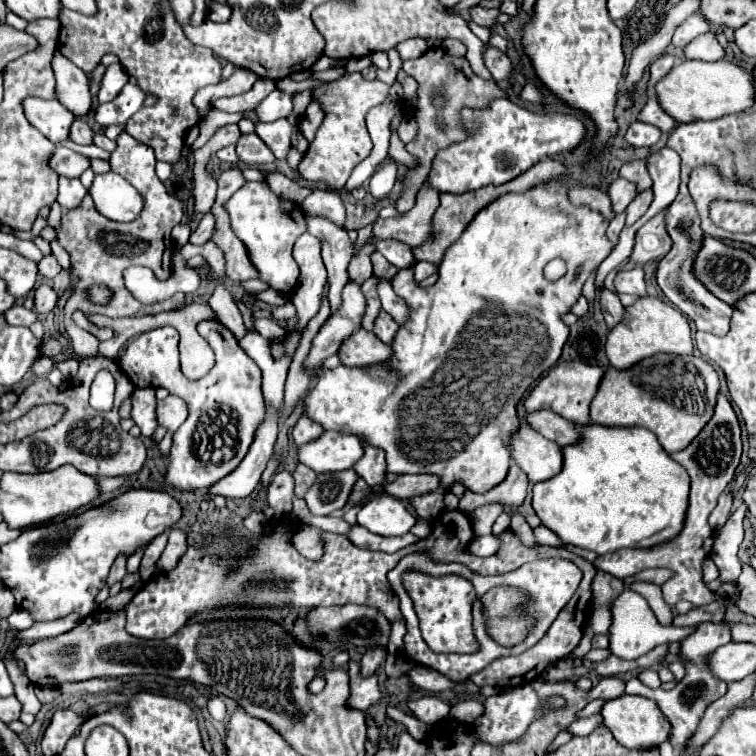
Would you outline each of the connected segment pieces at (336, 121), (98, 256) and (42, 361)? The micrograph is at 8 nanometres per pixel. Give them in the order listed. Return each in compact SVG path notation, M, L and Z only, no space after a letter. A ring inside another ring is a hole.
M358 72L312 90L312 94L322 102L326 118L298 166L300 178L306 182L324 182L326 186L336 190L344 188L354 166L358 166L372 152L372 140L366 130L366 114L372 106L382 104L388 92L390 84L378 80L368 82Z
M122 132L118 138L118 148L116 152L110 155L110 166L112 171L124 176L128 182L132 182L136 188L140 188L140 196L144 198L144 210L140 212L140 218L136 218L134 222L128 224L120 224L120 222L112 222L108 218L104 218L90 196L86 196L80 204L80 208L68 210L62 216L62 226L56 230L58 232L58 240L60 244L66 248L66 252L70 254L72 260L72 270L74 274L80 278L78 286L74 286L74 294L68 300L64 312L66 312L66 332L68 338L72 340L72 348L76 352L76 356L80 358L94 358L98 356L98 342L94 340L94 336L90 336L86 330L78 328L72 322L72 312L74 310L84 310L90 312L90 308L100 310L100 314L104 316L146 316L146 314L158 314L158 312L170 312L176 306L180 306L184 302L184 296L172 296L166 302L160 304L152 304L146 306L142 302L138 302L124 286L124 270L126 264L140 264L150 268L160 280L166 280L170 276L170 264L172 264L172 254L174 254L174 244L172 244L172 228L176 224L182 222L182 202L168 194L164 184L160 182L160 178L154 172L154 150L142 142L138 142L136 138L132 138L130 134ZM94 284L104 284L112 290L112 300L106 306L100 306L88 300L88 288Z
M40 356L38 362L32 364L34 376L46 376L52 368L54 368L54 360L52 360L52 358L46 358L46 356Z

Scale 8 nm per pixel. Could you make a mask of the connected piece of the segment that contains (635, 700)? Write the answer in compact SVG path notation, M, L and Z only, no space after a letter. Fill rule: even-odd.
M624 694L616 700L608 700L602 710L602 716L604 716L604 724L612 730L614 738L626 748L644 748L646 750L646 748L656 748L662 742L668 742L668 730L670 730L668 720L662 716L660 708L650 698Z

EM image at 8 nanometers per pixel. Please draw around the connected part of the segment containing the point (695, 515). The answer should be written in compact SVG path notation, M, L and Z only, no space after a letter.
M718 394L716 412L712 420L706 424L706 428L692 440L688 448L672 454L672 458L688 470L692 480L690 508L686 514L684 530L672 542L664 542L650 550L618 550L618 552L604 554L596 560L596 568L608 574L614 574L616 578L626 578L646 568L668 568L674 572L674 576L668 582L664 582L662 594L670 606L674 606L680 600L688 600L692 606L702 606L716 600L716 594L702 580L702 562L710 556L712 544L714 544L714 530L708 524L708 516L714 510L718 496L734 478L734 470L740 464L740 454L742 454L742 442L740 442L738 418L728 398L724 394Z

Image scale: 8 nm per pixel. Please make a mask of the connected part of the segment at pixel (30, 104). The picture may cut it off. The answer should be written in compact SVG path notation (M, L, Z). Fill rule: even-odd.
M26 98L24 110L32 126L36 126L50 142L60 144L68 140L68 130L74 122L74 114L60 106L58 100L42 100L42 98Z

